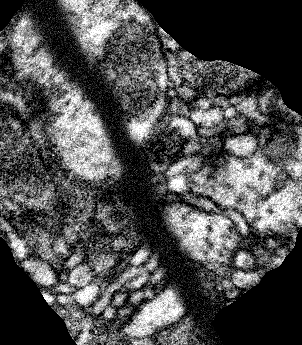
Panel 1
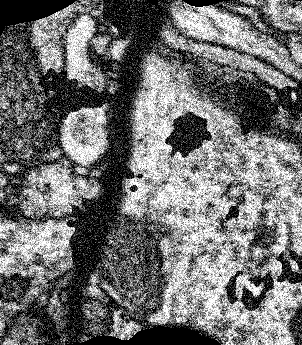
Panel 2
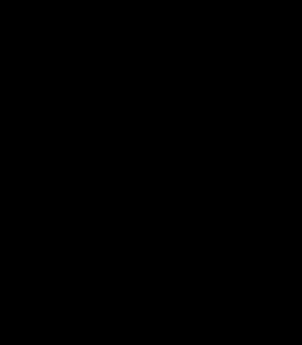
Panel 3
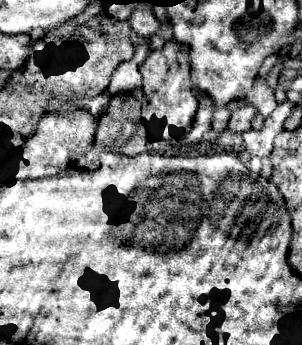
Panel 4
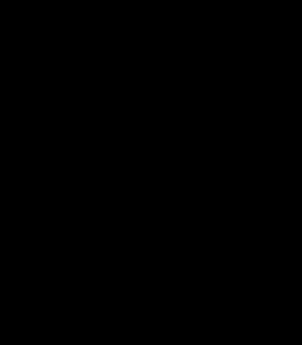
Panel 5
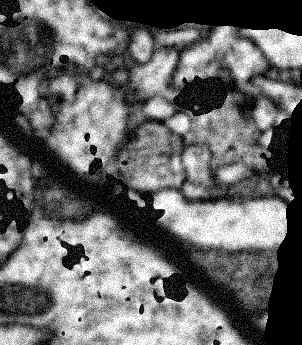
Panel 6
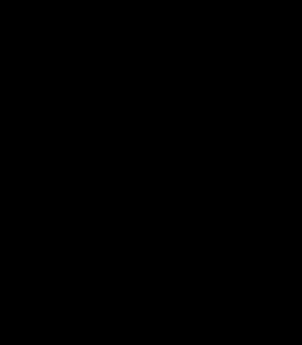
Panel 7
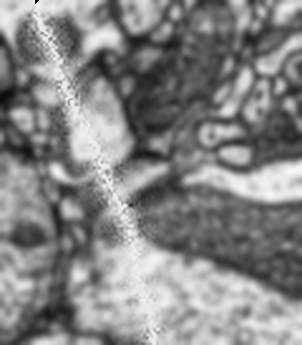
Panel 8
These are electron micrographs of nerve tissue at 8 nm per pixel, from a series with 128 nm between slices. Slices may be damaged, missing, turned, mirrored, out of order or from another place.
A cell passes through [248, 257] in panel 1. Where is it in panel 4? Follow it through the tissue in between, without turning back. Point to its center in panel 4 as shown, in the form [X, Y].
[144, 22]

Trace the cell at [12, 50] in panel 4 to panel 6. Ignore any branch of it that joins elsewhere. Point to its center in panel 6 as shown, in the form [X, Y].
[222, 50]

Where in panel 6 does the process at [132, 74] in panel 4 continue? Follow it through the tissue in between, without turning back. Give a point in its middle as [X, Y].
[157, 109]

